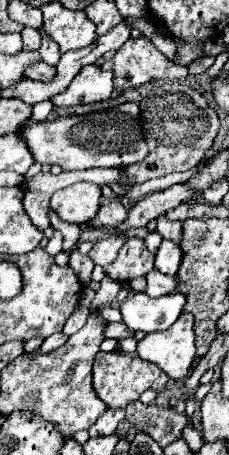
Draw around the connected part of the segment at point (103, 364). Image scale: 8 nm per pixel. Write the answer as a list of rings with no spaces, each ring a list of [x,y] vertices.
[[[100,351],[96,355],[92,375],[94,375],[92,383],[94,383],[96,395],[112,409],[126,407],[128,403],[138,401],[138,397],[146,389],[152,389],[152,391],[158,393],[158,391],[164,389],[164,385],[168,381],[168,375],[158,365],[152,365],[150,361],[140,359],[136,353],[122,353],[122,351],[108,351],[108,353]]]

